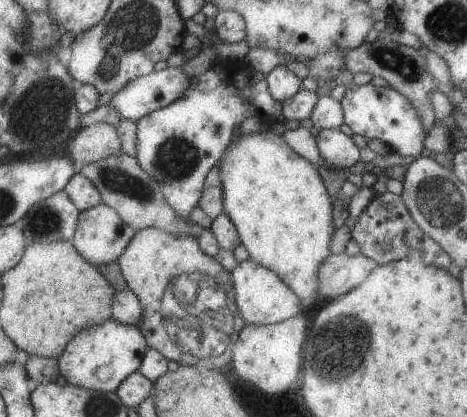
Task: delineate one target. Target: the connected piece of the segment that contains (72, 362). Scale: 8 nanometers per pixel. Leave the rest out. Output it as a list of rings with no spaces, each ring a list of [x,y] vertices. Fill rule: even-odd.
[[[110,318],[101,325],[81,330],[57,358],[59,374],[68,384],[93,391],[116,392],[133,372],[139,370],[149,344],[142,331]]]

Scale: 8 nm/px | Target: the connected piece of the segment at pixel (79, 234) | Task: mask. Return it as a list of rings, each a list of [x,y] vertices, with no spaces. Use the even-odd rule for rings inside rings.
[[[102,203],[81,211],[74,236],[70,241],[88,262],[98,266],[117,261],[135,232],[134,228],[127,225],[113,208]]]

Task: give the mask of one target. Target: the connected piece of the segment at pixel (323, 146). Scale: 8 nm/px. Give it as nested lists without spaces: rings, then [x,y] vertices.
[[[324,129],[315,136],[320,156],[325,166],[336,172],[347,169],[358,160],[360,149],[352,137],[340,129]]]

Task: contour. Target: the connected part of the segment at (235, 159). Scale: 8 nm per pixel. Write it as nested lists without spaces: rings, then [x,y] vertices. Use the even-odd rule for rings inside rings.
[[[264,125],[263,129],[251,134],[243,135],[241,132],[237,132],[233,136],[232,144],[226,147],[223,157],[221,158],[220,165],[220,178],[223,186],[223,205],[225,213],[230,217],[230,220],[234,223],[236,230],[238,231],[241,244],[246,247],[249,252],[250,259],[255,260],[258,264],[269,268],[272,272],[275,272],[290,288],[299,296],[301,303],[305,308],[305,313],[310,314],[312,308],[314,310],[321,304],[318,300],[320,295],[317,294],[317,272],[318,267],[322,264],[322,261],[331,253],[330,241],[332,235],[336,231],[333,225],[333,205],[328,195],[328,190],[322,181],[322,177],[318,173],[317,166],[312,164],[309,160],[306,160],[303,156],[300,156],[295,150],[292,150],[288,143],[283,139],[282,135],[274,134],[270,131],[270,128]]]

